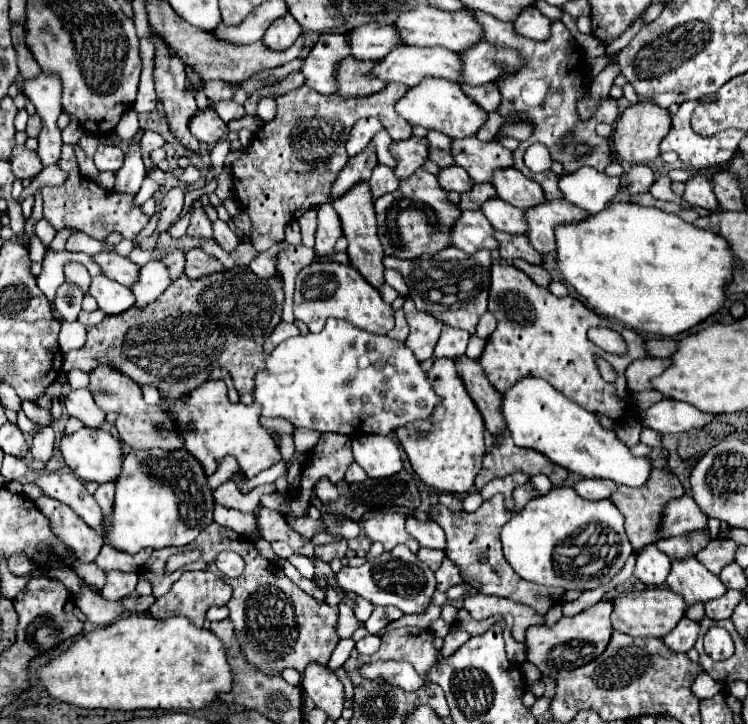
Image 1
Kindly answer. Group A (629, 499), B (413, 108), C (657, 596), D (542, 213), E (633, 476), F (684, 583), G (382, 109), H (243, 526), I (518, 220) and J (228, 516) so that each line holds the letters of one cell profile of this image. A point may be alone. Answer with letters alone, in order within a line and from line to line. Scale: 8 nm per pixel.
A
B
C
D
E
F
G
H J
I

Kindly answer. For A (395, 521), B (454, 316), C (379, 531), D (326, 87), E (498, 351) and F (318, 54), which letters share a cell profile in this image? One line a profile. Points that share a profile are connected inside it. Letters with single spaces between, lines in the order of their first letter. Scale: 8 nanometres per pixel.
A C
B
D F
E

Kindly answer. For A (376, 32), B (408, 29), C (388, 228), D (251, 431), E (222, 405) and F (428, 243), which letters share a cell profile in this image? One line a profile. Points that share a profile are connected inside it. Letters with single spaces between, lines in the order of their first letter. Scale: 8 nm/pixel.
A
B
C F
D E

